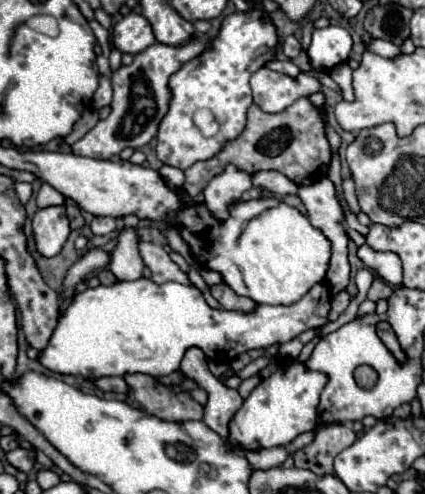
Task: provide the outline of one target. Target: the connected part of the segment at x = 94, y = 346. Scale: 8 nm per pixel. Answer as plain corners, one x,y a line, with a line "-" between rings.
140,278
80,292
66,314
60,316
48,346
38,354
38,362
58,374
98,378
94,384
102,392
126,392
126,382
114,376
130,372
168,376
178,370
182,354
190,346
202,348
210,360
228,364
242,352
284,344
306,330
320,328
328,322
328,314
330,288
326,282
316,284
292,306
258,304
252,312
240,312
210,308
194,286
178,282
158,286
148,278

